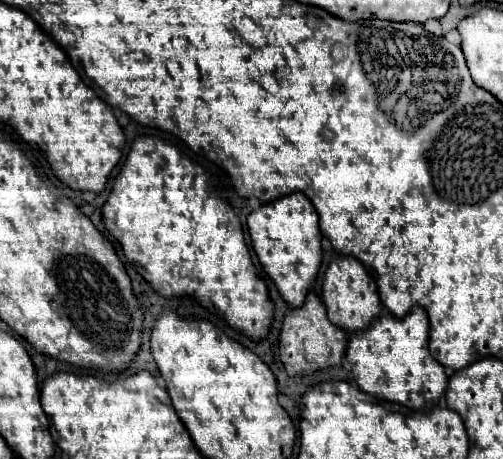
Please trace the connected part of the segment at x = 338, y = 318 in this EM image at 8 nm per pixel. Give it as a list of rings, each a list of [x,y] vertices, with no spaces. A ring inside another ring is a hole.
[[[336,255],[330,261],[322,281],[322,301],[328,309],[328,319],[342,329],[364,329],[376,315],[382,313],[376,283],[364,265],[348,255]]]

